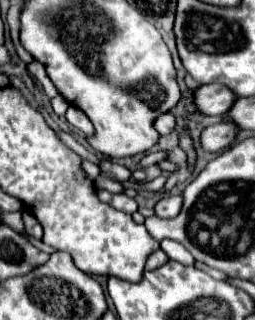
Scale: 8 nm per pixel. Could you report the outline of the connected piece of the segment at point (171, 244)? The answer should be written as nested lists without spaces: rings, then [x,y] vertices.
[[[164,239],[160,245],[162,245],[162,251],[164,251],[170,259],[174,259],[174,261],[178,261],[178,263],[182,263],[182,265],[194,265],[194,257],[190,257],[190,253],[188,253],[182,245],[178,245],[176,241]]]

